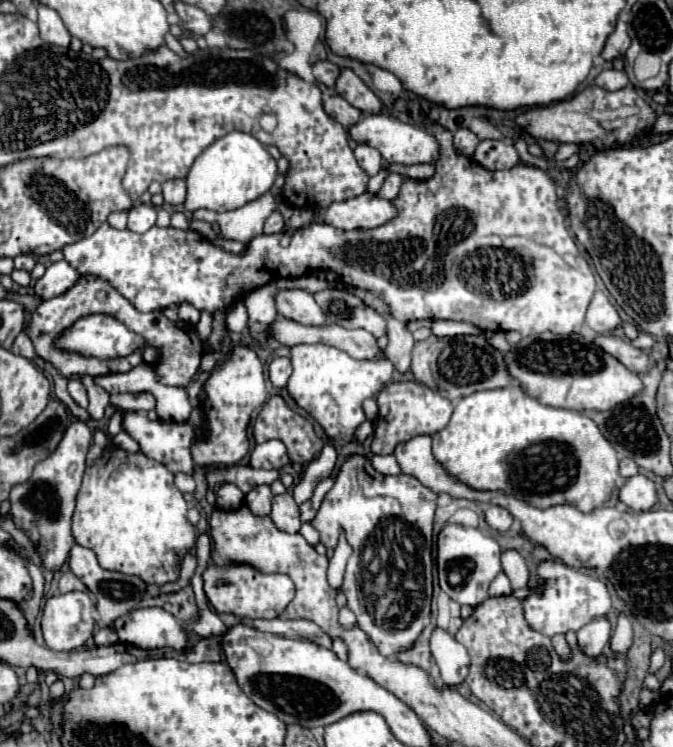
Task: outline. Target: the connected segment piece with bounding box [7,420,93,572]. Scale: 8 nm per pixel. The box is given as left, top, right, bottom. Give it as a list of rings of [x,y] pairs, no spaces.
[[[75,420],[67,426],[59,446],[41,462],[37,462],[31,478],[23,484],[17,484],[9,492],[9,518],[17,528],[25,530],[29,540],[35,544],[41,556],[41,568],[49,572],[59,572],[67,562],[69,552],[75,544],[71,532],[71,518],[75,510],[75,498],[81,488],[81,478],[85,472],[85,458],[91,446],[93,434],[89,426],[81,420]]]

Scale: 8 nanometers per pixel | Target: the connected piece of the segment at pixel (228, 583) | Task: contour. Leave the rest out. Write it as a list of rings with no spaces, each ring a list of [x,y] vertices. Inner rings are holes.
[[[245,562],[209,564],[203,570],[203,584],[211,608],[217,614],[233,614],[237,620],[279,618],[287,604],[295,598],[295,584],[287,574],[263,574]]]

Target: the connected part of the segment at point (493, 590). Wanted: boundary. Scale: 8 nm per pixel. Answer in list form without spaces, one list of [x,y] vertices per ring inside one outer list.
[[[499,574],[491,586],[489,586],[489,596],[509,596],[511,594],[511,586],[505,574]]]

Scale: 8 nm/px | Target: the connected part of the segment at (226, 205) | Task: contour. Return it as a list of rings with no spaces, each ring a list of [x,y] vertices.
[[[229,132],[207,146],[193,162],[187,174],[187,198],[185,210],[207,208],[213,212],[225,212],[241,208],[243,204],[269,192],[277,176],[277,162],[267,148],[247,132]]]

